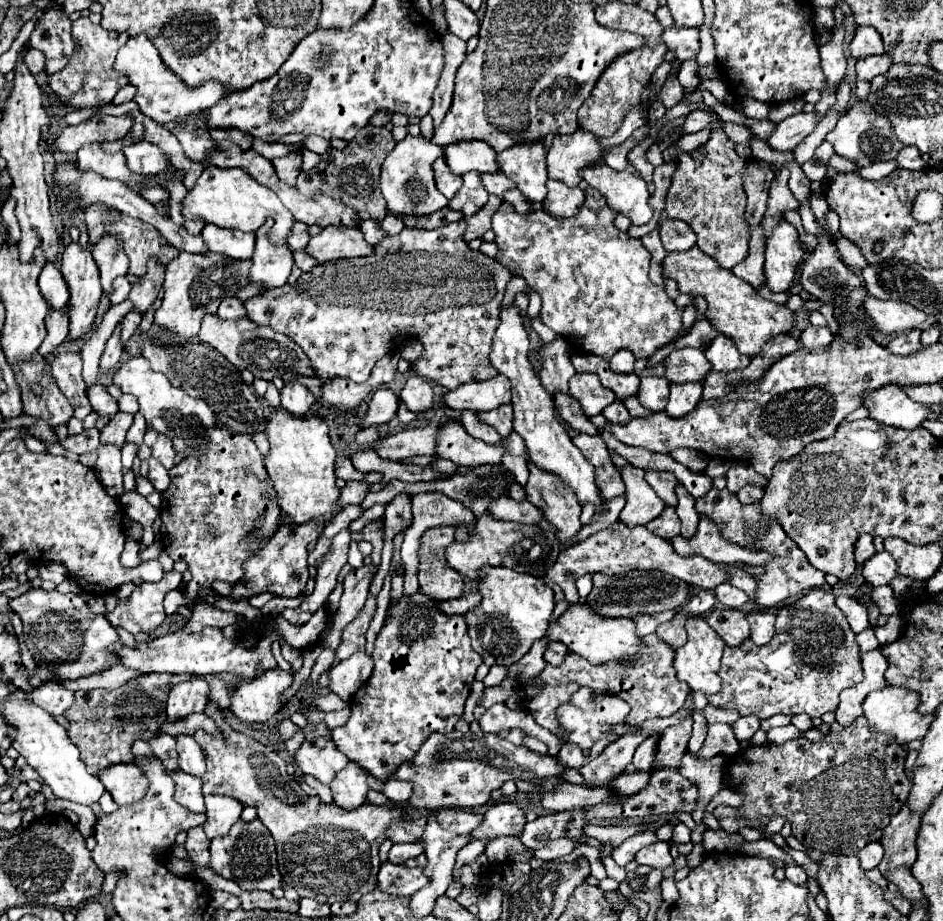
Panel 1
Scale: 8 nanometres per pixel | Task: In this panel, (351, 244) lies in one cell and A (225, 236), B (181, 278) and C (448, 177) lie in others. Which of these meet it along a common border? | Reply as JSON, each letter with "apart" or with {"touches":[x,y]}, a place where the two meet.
{"A":"apart","B":"apart","C":"apart"}

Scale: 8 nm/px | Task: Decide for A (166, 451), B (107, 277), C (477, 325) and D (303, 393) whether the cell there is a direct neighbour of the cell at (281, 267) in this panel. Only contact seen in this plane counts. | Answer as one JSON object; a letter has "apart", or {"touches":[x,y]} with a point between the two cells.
{"A":"apart","B":"apart","C":{"touches":[273,288]},"D":"apart"}

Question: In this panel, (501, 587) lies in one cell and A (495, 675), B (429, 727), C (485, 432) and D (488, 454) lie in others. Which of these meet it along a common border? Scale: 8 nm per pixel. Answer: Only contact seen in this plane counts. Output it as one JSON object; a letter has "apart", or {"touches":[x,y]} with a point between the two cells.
{"A":{"touches":[499,665]},"B":{"touches":[470,640]},"C":"apart","D":"apart"}

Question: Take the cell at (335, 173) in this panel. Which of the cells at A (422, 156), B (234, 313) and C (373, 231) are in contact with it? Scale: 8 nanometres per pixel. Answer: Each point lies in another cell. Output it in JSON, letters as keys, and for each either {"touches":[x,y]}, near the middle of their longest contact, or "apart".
{"A":{"touches":[379,178]},"B":"apart","C":{"touches":[370,218]}}

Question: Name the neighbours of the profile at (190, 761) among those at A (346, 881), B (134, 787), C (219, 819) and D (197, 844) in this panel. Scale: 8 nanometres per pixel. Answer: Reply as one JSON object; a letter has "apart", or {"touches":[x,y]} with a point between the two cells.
{"A":{"touches":[203,753]},"B":"apart","C":"apart","D":"apart"}

